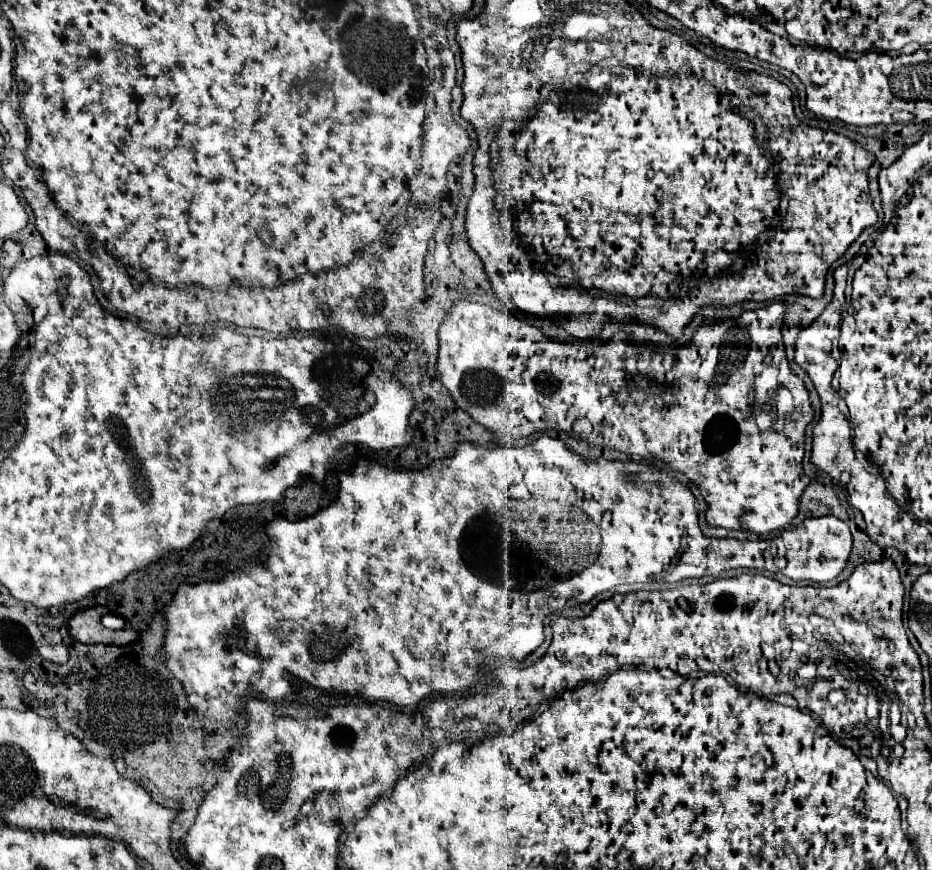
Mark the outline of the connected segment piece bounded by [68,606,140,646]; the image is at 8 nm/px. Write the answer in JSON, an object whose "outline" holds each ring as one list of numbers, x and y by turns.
{"outline":[[94,606,88,610,76,612,68,626,70,634,82,644,112,644,112,646,128,646,140,640,140,632,134,626,126,626,124,630,108,630,102,626,102,616,110,610,104,606]]}

